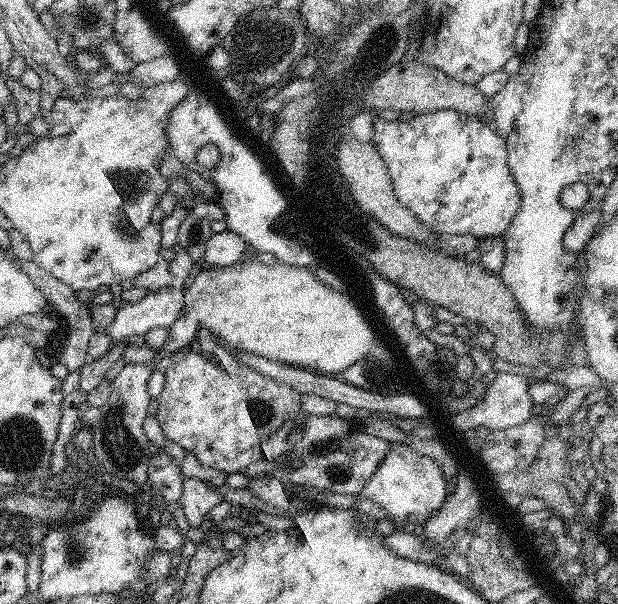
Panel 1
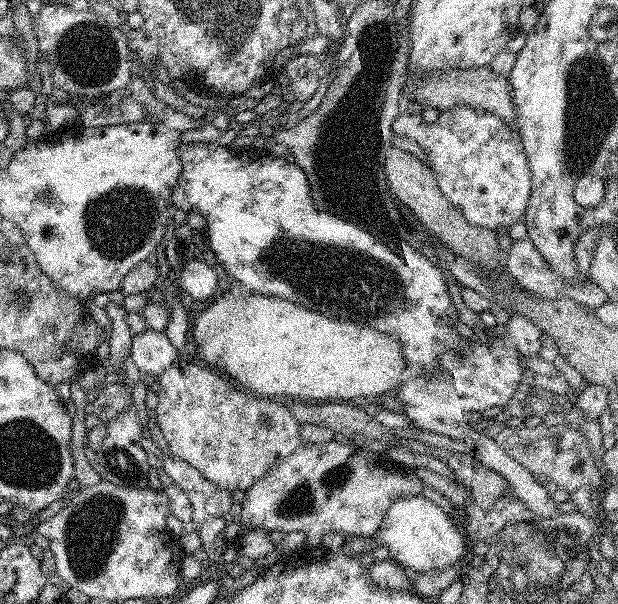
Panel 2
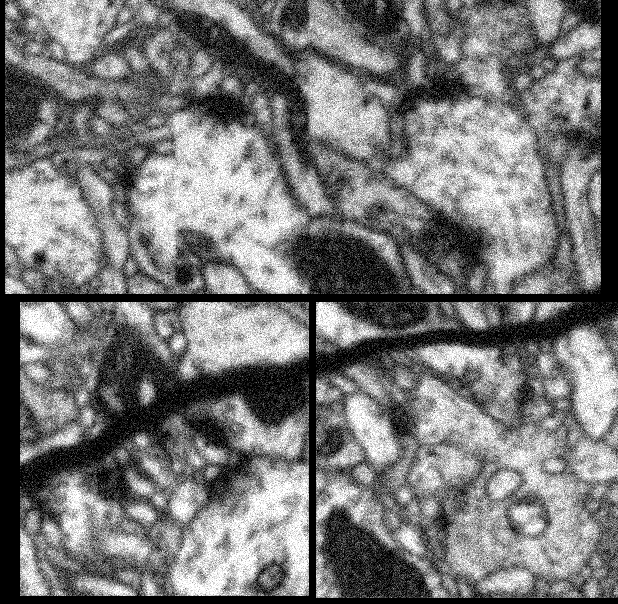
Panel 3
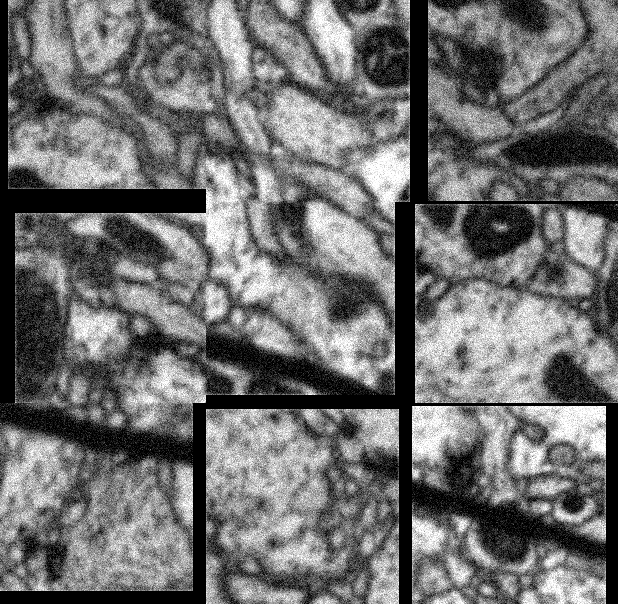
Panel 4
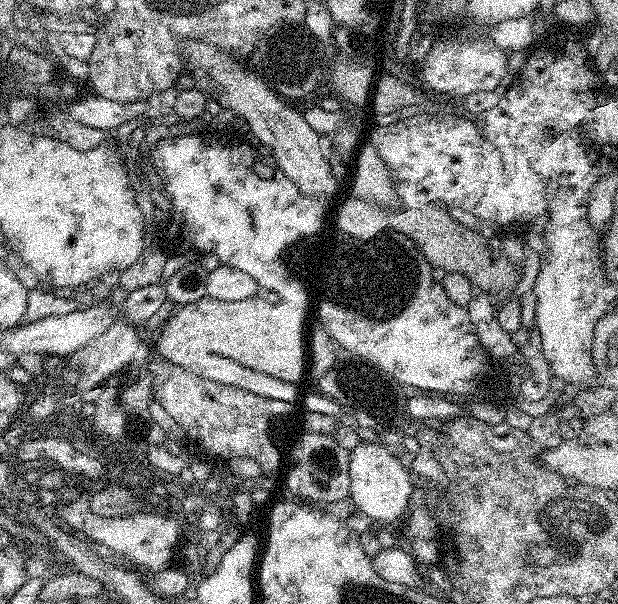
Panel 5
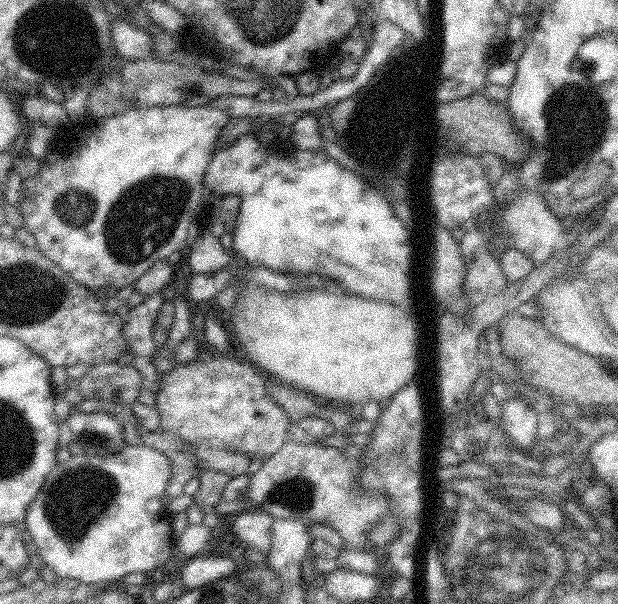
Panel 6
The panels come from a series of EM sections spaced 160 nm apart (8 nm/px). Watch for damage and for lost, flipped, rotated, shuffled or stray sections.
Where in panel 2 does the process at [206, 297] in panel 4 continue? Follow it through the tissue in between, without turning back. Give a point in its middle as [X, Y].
[198, 280]

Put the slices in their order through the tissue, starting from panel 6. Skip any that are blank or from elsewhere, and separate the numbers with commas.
6, 2, 1, 5, 3, 4

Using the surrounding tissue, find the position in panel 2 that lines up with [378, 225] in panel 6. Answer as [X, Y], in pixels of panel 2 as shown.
[357, 240]

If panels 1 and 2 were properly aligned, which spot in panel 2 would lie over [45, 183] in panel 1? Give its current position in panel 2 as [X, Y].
[40, 178]

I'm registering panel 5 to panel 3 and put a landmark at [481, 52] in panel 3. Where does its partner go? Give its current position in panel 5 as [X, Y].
[452, 77]

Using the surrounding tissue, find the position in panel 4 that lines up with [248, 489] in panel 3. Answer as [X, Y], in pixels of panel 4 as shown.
[455, 310]

